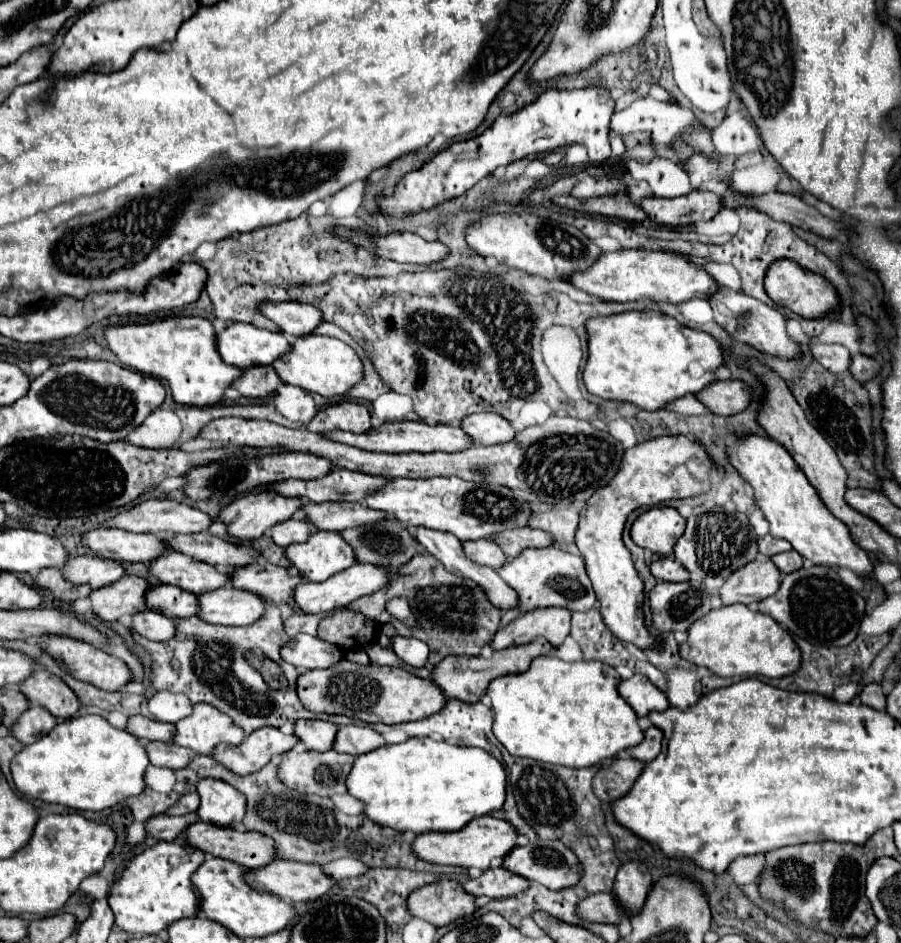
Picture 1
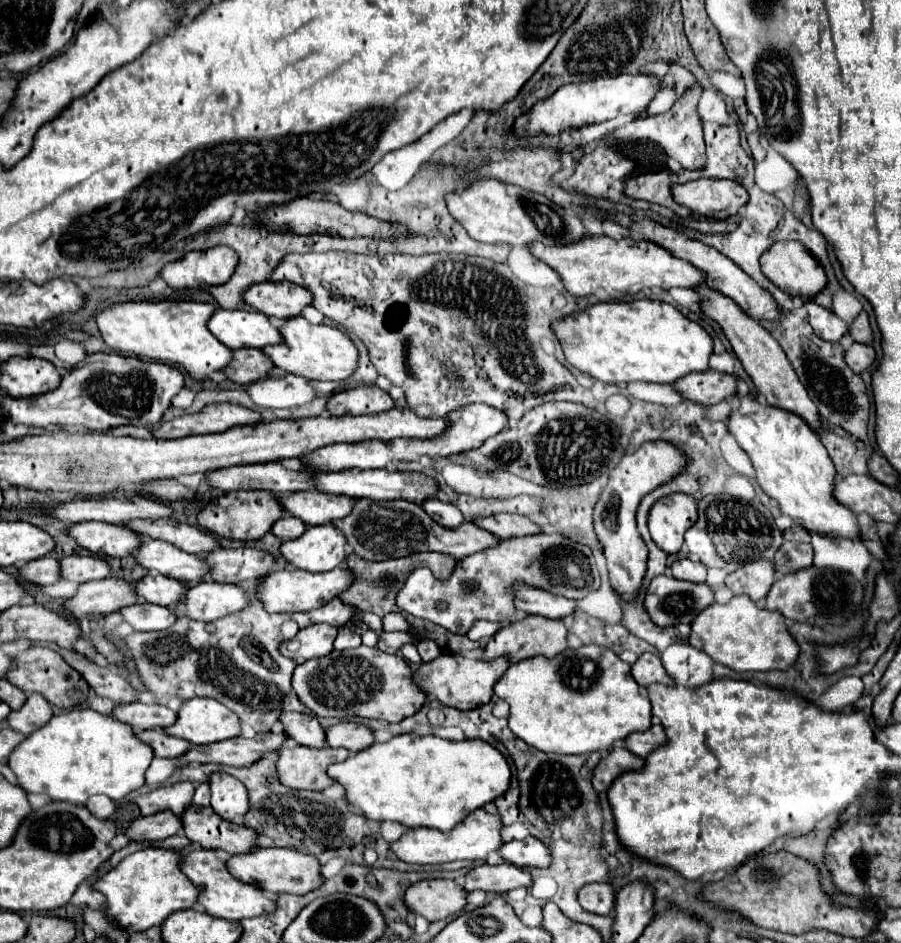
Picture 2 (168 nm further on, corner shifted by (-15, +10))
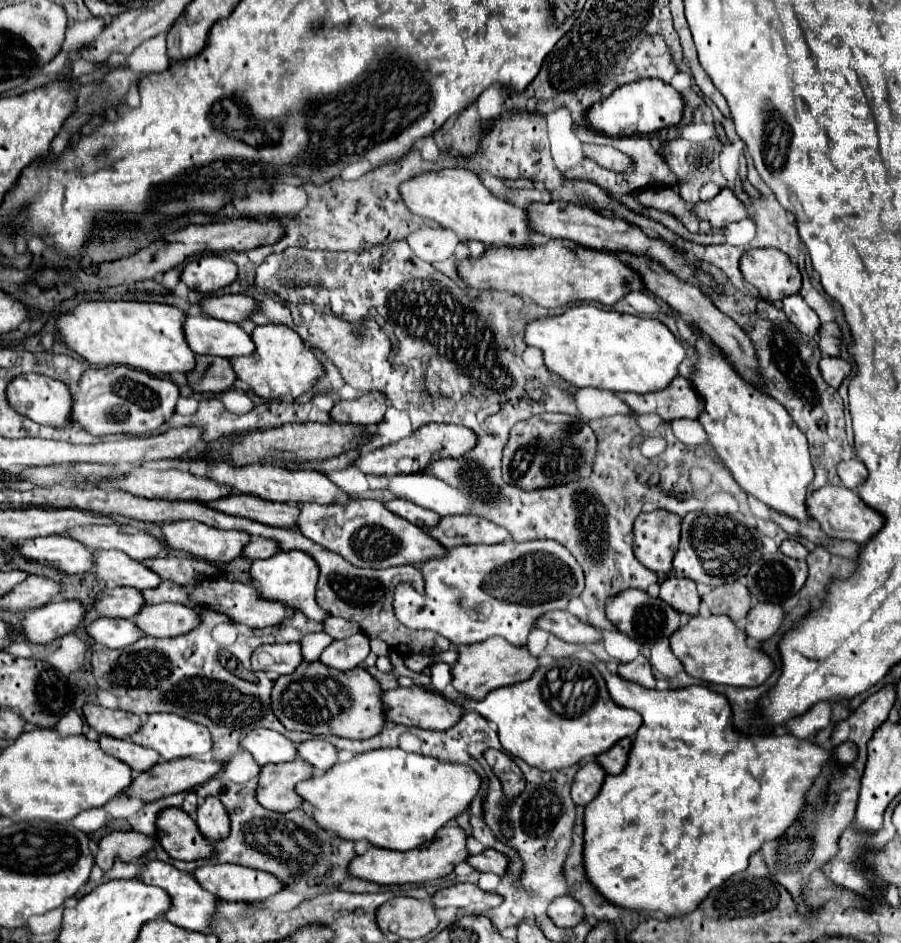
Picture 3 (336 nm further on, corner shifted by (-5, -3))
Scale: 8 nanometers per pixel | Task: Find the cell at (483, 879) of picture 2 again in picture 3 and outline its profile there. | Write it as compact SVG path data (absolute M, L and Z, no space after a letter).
M458 883L446 889L440 889L434 893L432 897L432 905L436 909L442 907L470 907L470 905L486 905L486 907L498 907L502 903L502 897L494 895L494 893L486 893L480 891L476 885L472 883Z

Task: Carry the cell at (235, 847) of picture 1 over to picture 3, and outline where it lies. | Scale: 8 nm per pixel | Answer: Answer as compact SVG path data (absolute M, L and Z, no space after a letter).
M168 807L158 815L156 841L172 859L196 861L212 855L212 845L202 837L194 819L178 807Z

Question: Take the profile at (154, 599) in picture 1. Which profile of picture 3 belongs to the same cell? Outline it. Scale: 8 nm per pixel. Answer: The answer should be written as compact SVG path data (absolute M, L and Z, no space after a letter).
M106 587L98 593L98 599L94 601L94 607L102 617L120 619L134 619L142 605L142 593L134 587Z

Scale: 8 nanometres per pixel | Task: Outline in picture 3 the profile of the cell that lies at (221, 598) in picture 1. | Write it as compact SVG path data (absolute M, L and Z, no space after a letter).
M178 603L144 605L134 619L136 627L150 637L176 637L192 631L200 619L198 611Z

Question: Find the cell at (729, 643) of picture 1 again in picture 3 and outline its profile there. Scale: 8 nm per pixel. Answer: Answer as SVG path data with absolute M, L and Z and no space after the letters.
M726 615L710 617L690 617L674 635L670 637L670 649L684 665L684 671L690 677L698 677L706 683L732 685L732 687L758 687L774 671L772 659L756 647L746 643L746 633L734 625Z

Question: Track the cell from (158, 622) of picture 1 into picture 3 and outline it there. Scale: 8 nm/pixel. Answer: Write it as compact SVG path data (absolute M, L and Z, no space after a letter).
M96 619L86 627L86 635L108 649L120 649L128 647L130 643L136 643L138 637L142 637L142 631L126 619Z

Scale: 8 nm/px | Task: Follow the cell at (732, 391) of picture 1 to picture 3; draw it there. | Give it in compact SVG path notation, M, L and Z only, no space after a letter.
M674 377L670 385L662 391L652 391L646 395L638 393L616 393L634 415L656 413L664 421L674 419L696 419L698 413L704 409L702 397L692 389L692 383L684 377Z

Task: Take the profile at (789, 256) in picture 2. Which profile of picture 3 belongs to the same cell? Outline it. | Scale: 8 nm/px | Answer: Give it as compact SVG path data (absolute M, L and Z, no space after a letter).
M774 247L748 249L746 255L742 255L740 267L746 283L766 301L780 301L798 293L802 287L798 267Z

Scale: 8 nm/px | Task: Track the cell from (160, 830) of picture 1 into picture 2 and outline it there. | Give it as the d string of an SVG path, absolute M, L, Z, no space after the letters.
M164 810L164 812L136 818L130 824L126 836L130 840L164 840L168 836L178 834L180 830L182 830L180 816L172 814L170 810Z

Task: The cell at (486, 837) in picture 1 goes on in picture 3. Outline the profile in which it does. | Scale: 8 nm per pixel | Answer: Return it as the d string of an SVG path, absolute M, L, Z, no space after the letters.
M450 821L438 835L434 837L434 843L428 843L424 847L416 847L414 851L388 851L370 847L364 855L356 855L348 865L348 875L364 881L372 881L378 885L404 885L404 883L424 883L438 877L448 875L454 871L454 867L468 857L466 851L466 833L458 827L458 823Z

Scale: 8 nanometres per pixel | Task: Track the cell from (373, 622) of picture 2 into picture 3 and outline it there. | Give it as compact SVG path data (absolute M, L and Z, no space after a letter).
M280 551L280 553L276 553L276 555L274 555L274 557L270 557L270 559L254 561L254 563L250 565L250 571L248 571L248 573L250 573L250 579L252 579L252 583L254 583L254 589L256 589L256 583L258 583L260 599L284 603L286 607L292 607L292 609L296 609L296 611L302 611L308 619L314 619L314 621L318 621L318 623L322 623L322 621L328 617L328 613L326 613L326 611L322 611L322 609L318 607L318 603L316 603L318 565L316 565L316 561L314 561L310 555L304 555L302 551L290 551L290 553Z

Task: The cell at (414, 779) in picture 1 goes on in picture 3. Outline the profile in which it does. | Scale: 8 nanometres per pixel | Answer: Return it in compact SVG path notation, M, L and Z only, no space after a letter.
M386 747L356 755L346 763L336 763L330 771L310 777L296 785L296 793L312 805L312 819L322 829L336 833L346 841L368 841L380 849L408 851L430 843L440 827L460 815L480 789L480 777L468 765L442 763L418 753L406 753L398 747Z

